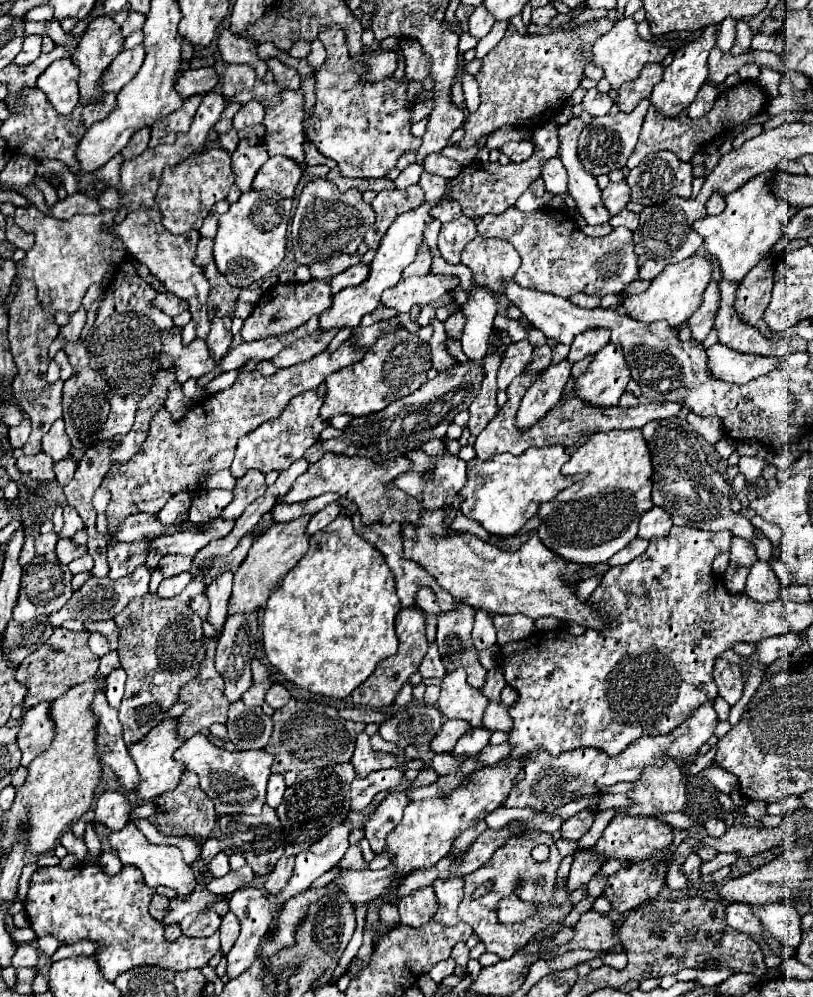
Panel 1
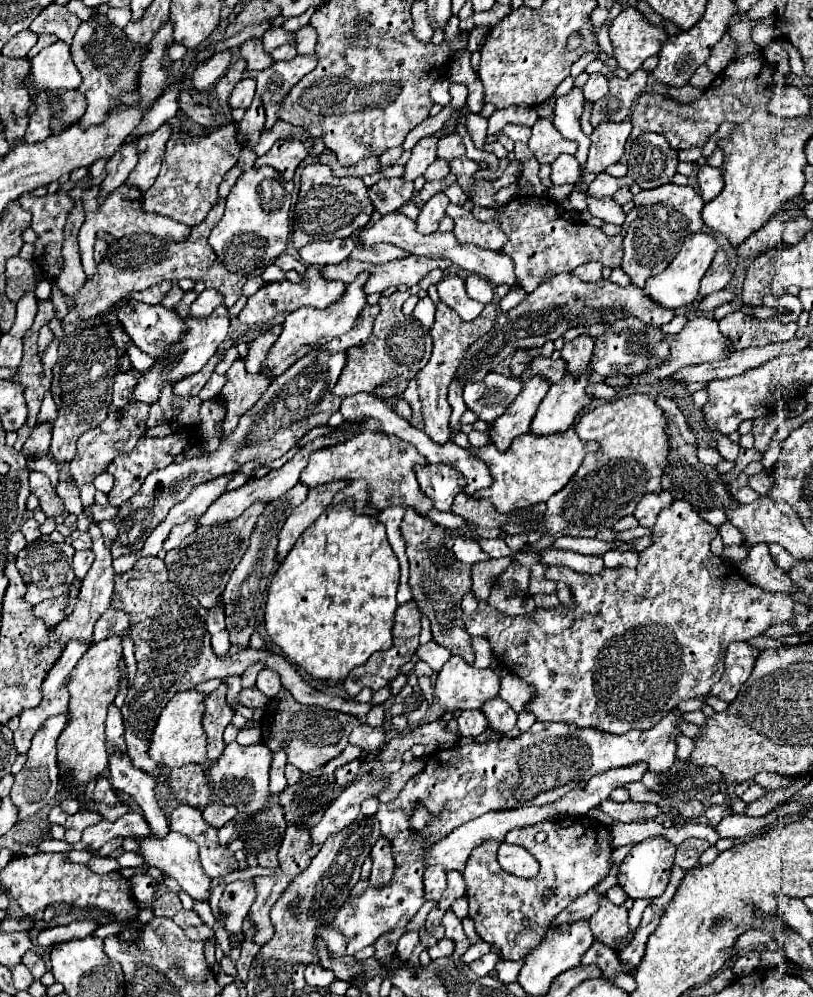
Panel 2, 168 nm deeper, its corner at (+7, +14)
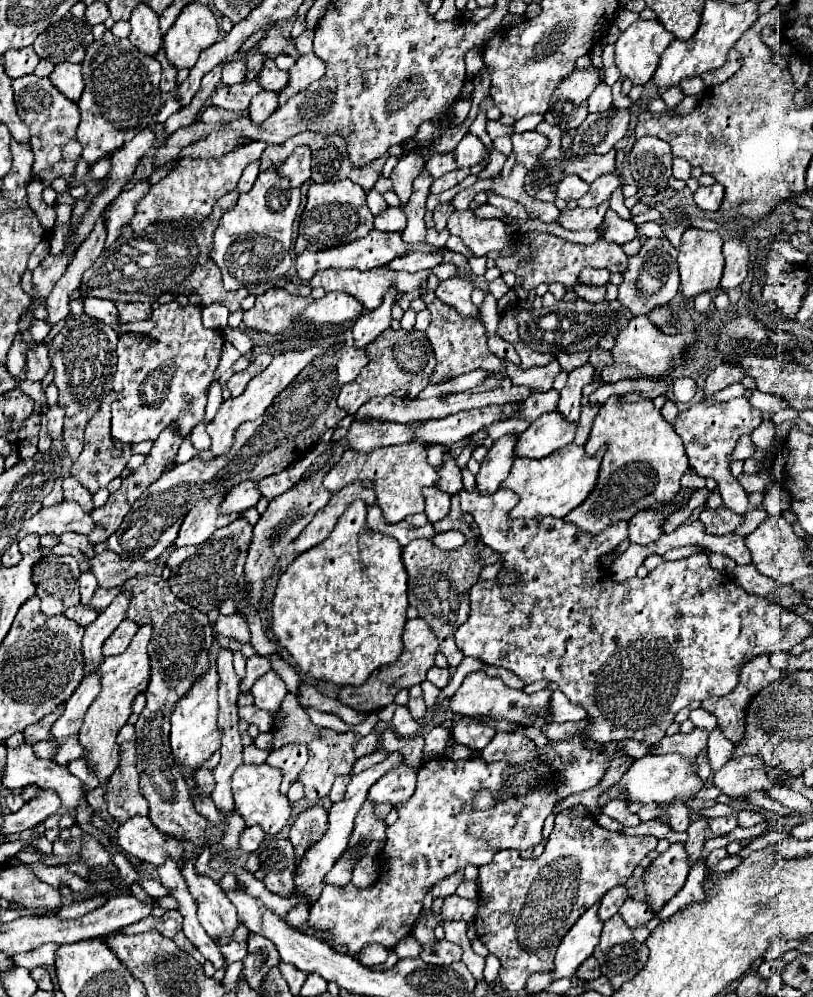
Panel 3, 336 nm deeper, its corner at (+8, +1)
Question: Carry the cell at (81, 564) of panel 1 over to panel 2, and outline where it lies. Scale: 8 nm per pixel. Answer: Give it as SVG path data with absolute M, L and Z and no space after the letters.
M81 550L81 552L75 552L73 556L73 572L79 580L85 578L85 574L89 572L89 566L93 564L93 552L91 550Z

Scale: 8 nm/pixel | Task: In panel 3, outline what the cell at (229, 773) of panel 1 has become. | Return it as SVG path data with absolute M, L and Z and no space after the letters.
M268 763L262 765L240 765L232 775L232 795L234 795L234 811L242 815L246 827L262 827L266 833L276 835L290 817L290 803L284 795L280 795L282 773Z

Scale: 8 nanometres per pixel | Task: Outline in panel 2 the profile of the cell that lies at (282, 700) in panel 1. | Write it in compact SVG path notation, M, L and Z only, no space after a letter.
M263 668L261 674L257 676L257 688L267 696L267 698L275 698L277 692L281 690L281 682L279 682L279 674L271 668Z

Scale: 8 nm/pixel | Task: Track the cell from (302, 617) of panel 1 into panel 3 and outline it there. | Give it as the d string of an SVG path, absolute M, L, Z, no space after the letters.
M358 499L344 511L344 515L338 519L334 531L328 535L328 539L324 539L324 543L318 543L316 547L304 551L302 555L298 555L288 565L288 569L278 579L274 601L272 601L272 631L278 639L278 645L290 655L290 659L300 667L300 671L304 675L314 677L314 679L322 679L322 681L330 681L330 683L340 685L340 687L344 687L344 685L362 685L374 669L378 669L382 665L388 665L388 663L398 659L398 655L402 653L402 639L400 637L402 637L402 627L406 623L406 607L408 607L408 595L406 595L408 575L404 571L400 551L402 551L402 547L396 543L396 539L392 539L384 533L376 533L376 531L366 527L366 503Z

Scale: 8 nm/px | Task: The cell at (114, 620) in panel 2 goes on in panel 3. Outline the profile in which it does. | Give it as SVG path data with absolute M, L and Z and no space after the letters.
M122 621L118 627L116 627L116 631L112 631L112 635L104 641L104 645L102 645L102 653L104 653L104 657L108 657L108 655L118 655L118 653L122 653L126 647L128 647L128 643L130 643L130 639L132 639L132 635L138 631L138 625L136 623L132 623L132 621Z

